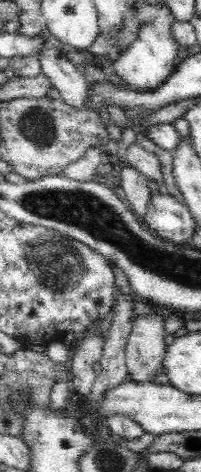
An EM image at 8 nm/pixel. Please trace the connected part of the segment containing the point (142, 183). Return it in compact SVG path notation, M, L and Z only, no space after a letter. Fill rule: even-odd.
M130 165L122 167L118 174L130 209L138 218L143 219L152 195L149 191L150 182Z

